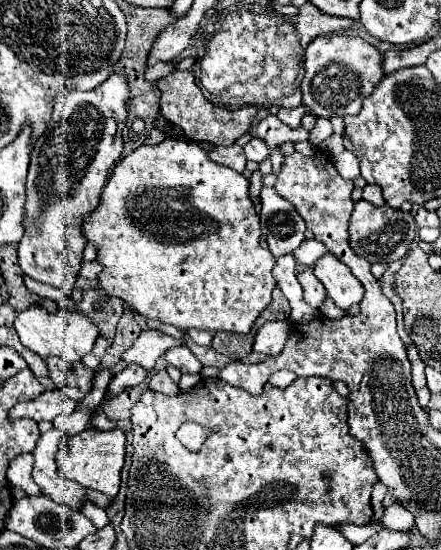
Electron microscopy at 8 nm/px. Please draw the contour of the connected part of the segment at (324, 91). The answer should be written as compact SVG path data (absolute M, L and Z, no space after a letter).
M319 35L305 51L305 77L301 81L303 103L317 117L333 117L357 113L363 99L373 91L377 81L383 77L381 71L383 55L359 37L347 35Z

